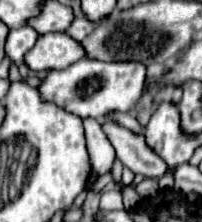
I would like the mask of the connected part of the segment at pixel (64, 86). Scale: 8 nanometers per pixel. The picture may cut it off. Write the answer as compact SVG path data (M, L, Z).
M82 58L64 70L50 70L38 84L40 98L54 102L80 118L104 118L112 112L134 112L144 90L144 64L100 64L100 60Z

